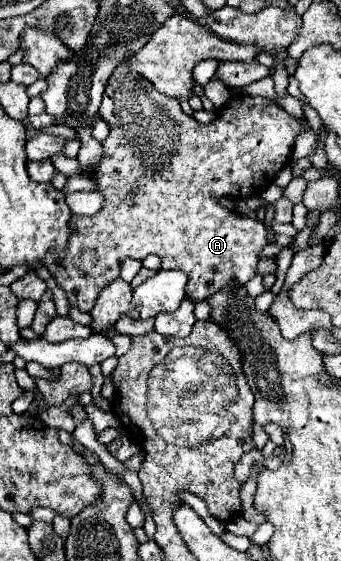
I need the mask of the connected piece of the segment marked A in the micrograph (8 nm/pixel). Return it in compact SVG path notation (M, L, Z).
M128 52L128 56L114 68L100 106L100 116L110 124L110 136L104 142L106 158L94 172L98 190L104 194L104 208L96 216L72 214L66 248L44 256L44 266L58 288L66 292L68 304L80 312L92 310L98 292L120 274L122 258L142 260L148 254L158 254L164 270L180 270L188 276L186 296L196 302L208 300L232 280L246 284L254 278L260 252L268 244L266 226L254 224L254 220L244 216L230 216L230 210L222 208L216 198L228 196L242 200L246 196L260 196L276 180L276 174L288 166L298 134L310 128L306 118L298 120L276 102L248 94L234 96L222 106L214 122L202 126L182 112L178 100L164 96L154 84L128 68L128 60L134 54L136 52Z

